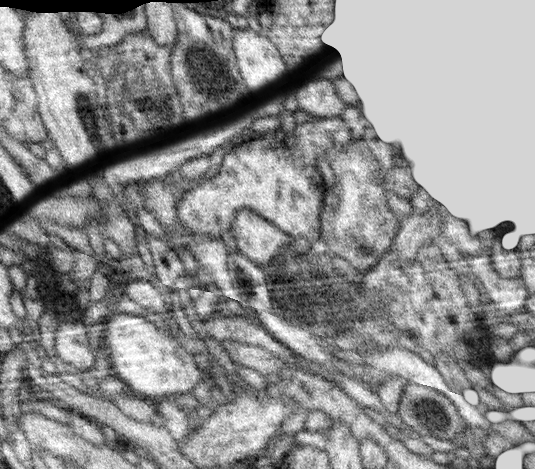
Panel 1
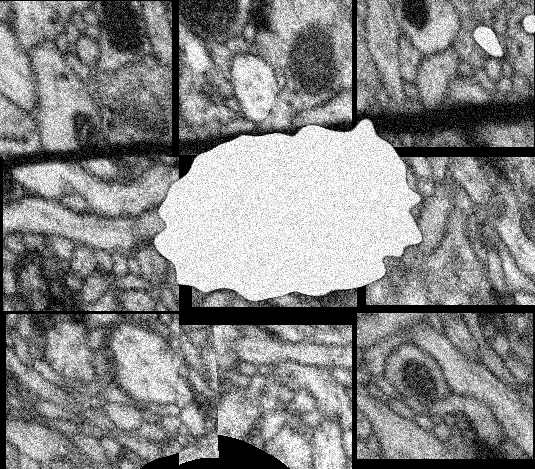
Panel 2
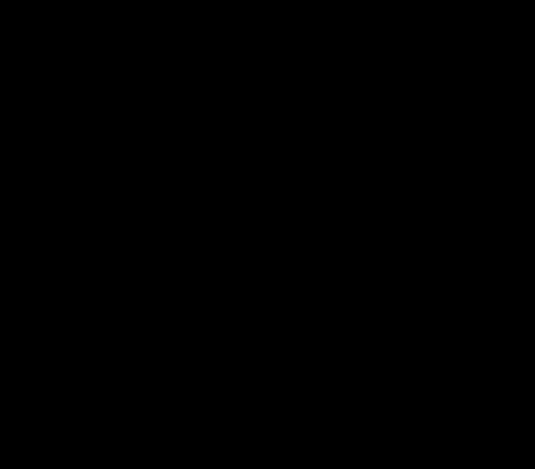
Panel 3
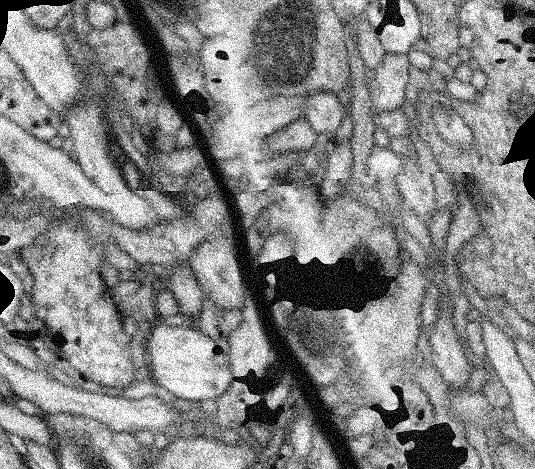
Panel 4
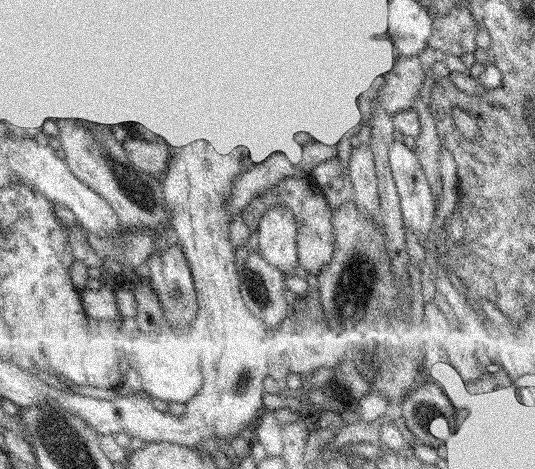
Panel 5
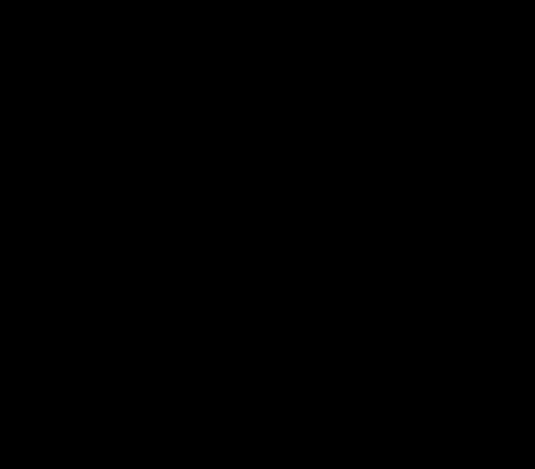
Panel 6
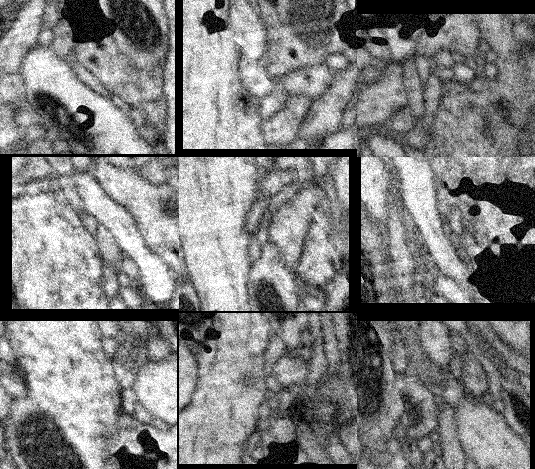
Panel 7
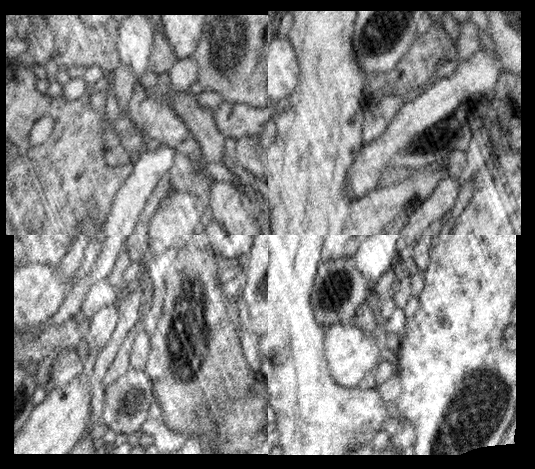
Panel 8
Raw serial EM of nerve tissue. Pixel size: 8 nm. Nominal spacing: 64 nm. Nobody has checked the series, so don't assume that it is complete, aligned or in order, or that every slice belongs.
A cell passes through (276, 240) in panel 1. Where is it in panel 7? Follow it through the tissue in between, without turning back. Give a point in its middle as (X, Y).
(288, 228)

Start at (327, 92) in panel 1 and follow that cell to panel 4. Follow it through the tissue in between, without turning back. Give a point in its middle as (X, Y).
(296, 135)

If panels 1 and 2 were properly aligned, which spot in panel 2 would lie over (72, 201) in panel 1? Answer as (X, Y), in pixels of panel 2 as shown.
(97, 221)

